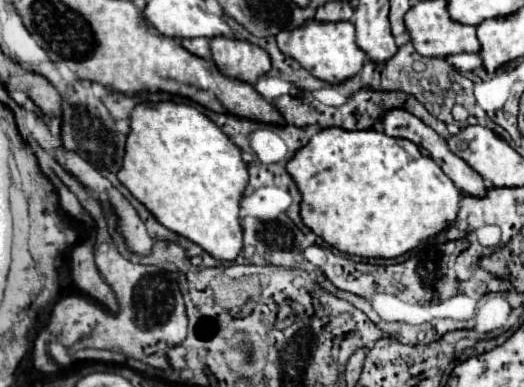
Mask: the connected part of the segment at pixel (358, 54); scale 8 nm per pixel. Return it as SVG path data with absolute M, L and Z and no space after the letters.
M310 20L300 28L278 32L276 42L278 42L278 48L282 50L282 54L294 58L312 76L326 80L330 84L338 84L344 78L350 78L366 62L366 52L358 48L356 36L354 36L354 24L348 22L348 20L346 22Z

